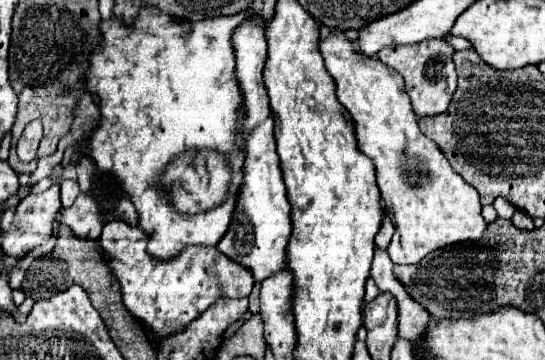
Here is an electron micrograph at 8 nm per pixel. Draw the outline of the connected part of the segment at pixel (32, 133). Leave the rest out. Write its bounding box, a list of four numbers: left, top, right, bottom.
[16,120,43,161]

